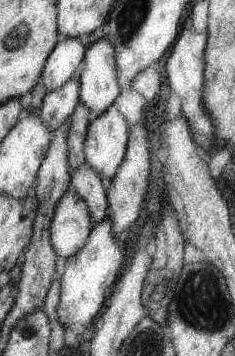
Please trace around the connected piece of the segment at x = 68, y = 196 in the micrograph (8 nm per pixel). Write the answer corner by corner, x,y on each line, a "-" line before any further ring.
73,187
57,202
51,220
50,242
61,258
71,258
83,249
95,224
84,198

